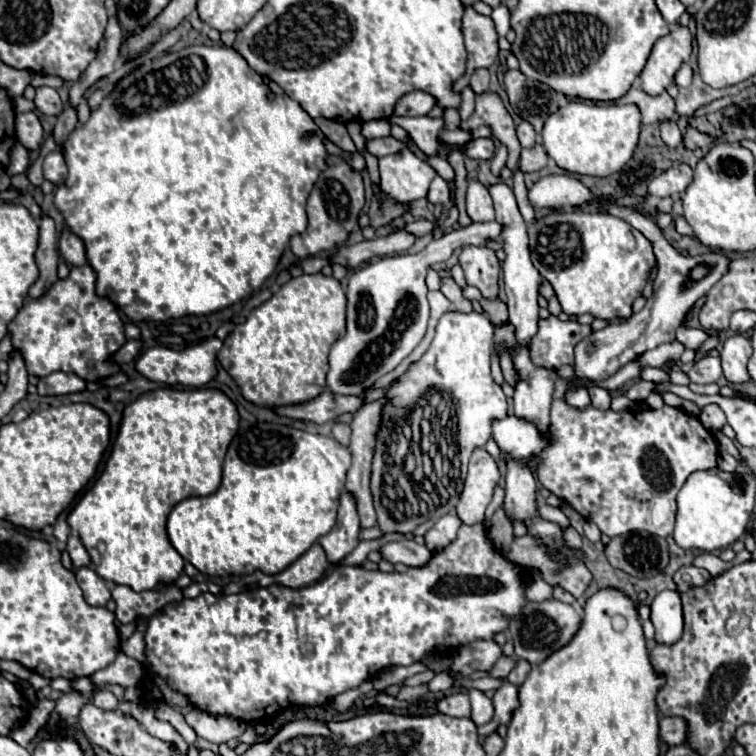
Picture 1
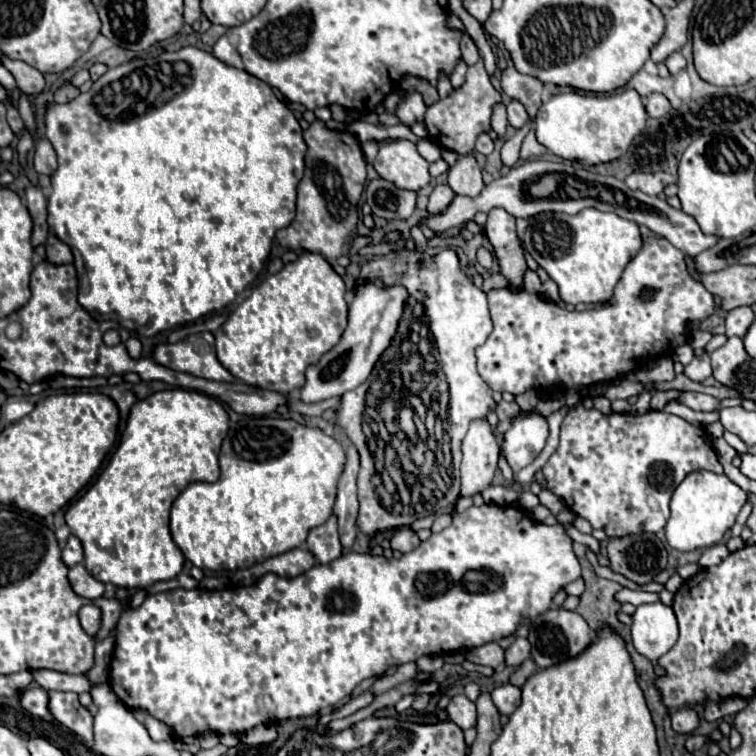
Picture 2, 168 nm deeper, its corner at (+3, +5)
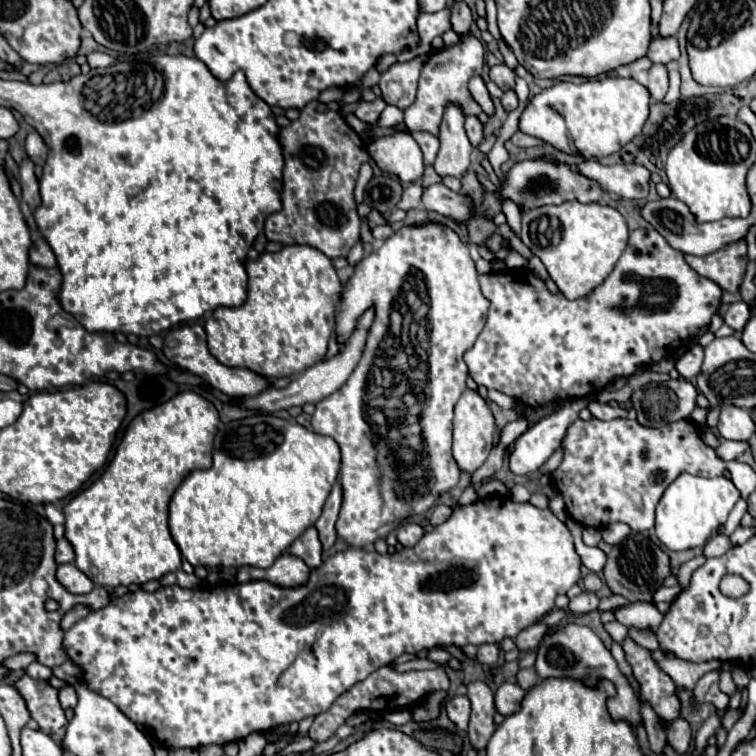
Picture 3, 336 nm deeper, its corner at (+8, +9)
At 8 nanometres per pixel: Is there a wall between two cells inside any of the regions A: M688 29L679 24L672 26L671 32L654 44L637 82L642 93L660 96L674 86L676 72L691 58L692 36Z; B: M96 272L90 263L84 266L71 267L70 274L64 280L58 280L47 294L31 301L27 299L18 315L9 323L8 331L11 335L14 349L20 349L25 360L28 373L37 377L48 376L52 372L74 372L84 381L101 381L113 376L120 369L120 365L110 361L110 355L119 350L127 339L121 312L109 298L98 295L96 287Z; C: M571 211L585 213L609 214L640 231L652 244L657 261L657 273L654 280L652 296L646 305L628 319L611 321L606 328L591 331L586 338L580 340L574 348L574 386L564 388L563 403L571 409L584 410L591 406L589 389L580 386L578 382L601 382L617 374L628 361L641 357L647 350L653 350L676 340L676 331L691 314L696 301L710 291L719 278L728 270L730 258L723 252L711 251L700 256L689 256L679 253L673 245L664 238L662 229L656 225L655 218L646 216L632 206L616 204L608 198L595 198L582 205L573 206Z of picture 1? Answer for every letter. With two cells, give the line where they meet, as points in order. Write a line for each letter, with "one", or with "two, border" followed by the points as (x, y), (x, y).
A: one
B: one
C: one

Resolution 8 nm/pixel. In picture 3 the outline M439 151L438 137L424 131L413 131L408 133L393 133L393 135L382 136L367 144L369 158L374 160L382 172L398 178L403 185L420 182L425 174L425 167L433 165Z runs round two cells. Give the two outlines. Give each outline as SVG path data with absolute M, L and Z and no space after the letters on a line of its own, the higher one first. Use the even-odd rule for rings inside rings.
M413 131L411 135L422 151L424 166L432 166L439 151L438 137L424 131Z
M393 133L393 135L372 140L370 144L367 144L367 152L369 158L374 160L382 172L395 176L403 185L420 182L425 174L422 151L411 134Z

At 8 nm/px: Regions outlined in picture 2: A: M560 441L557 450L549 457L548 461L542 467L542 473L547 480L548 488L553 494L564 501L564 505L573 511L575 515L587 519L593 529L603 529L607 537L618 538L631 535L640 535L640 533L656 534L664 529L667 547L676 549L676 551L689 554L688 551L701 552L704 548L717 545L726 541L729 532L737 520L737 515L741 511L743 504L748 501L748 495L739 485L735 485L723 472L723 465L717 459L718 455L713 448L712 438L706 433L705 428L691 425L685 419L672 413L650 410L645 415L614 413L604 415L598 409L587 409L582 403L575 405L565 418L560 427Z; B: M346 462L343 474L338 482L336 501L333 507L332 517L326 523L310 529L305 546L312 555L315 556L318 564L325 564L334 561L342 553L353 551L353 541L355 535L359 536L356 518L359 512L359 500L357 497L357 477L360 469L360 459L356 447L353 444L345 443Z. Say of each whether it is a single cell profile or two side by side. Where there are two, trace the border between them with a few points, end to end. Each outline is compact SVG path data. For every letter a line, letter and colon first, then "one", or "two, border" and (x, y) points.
A: two, border (723, 474), (693, 470), (670, 496), (669, 516), (664, 528)
B: two, border (332, 516), (337, 522), (338, 541), (343, 552)

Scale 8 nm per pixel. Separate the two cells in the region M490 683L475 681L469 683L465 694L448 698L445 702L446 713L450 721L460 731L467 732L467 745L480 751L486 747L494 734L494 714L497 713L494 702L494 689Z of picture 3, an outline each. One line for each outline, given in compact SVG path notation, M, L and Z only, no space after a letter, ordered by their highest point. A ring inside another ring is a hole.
M477 680L465 687L465 690L468 689L465 695L471 702L467 745L476 751L486 747L496 728L494 714L497 710L494 702L494 689L492 687L490 691L491 686L490 683Z
M458 694L445 701L446 713L450 721L460 731L467 732L469 727L469 718L471 715L471 702L465 694Z

